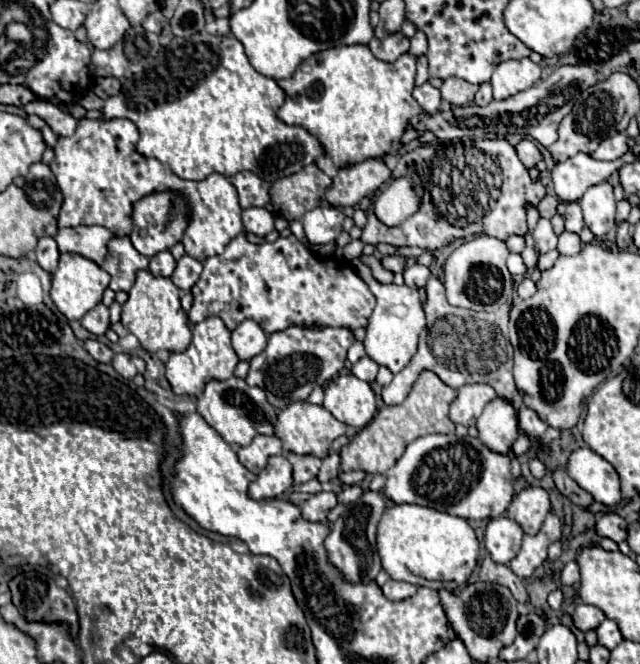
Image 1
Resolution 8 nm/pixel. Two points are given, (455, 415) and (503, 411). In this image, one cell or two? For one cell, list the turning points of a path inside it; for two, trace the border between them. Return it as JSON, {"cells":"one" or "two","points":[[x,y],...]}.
{"cells":"two","points":[[475,426],[477,424],[478,418],[480,417],[480,414],[482,414],[484,408],[488,405],[488,402],[491,402],[497,395]]}

